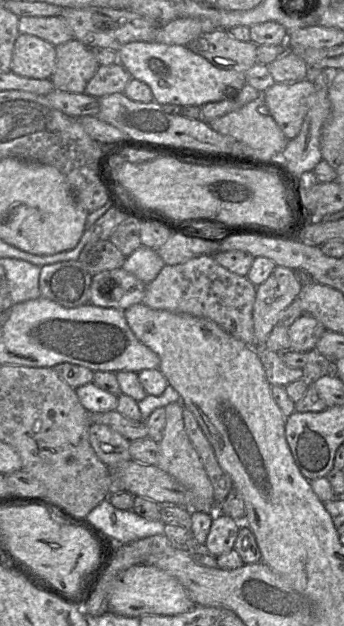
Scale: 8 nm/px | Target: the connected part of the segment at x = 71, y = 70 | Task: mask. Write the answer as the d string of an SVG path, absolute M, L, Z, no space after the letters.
M71 39L55 47L56 65L50 80L55 89L82 94L98 67L91 49L79 40Z

